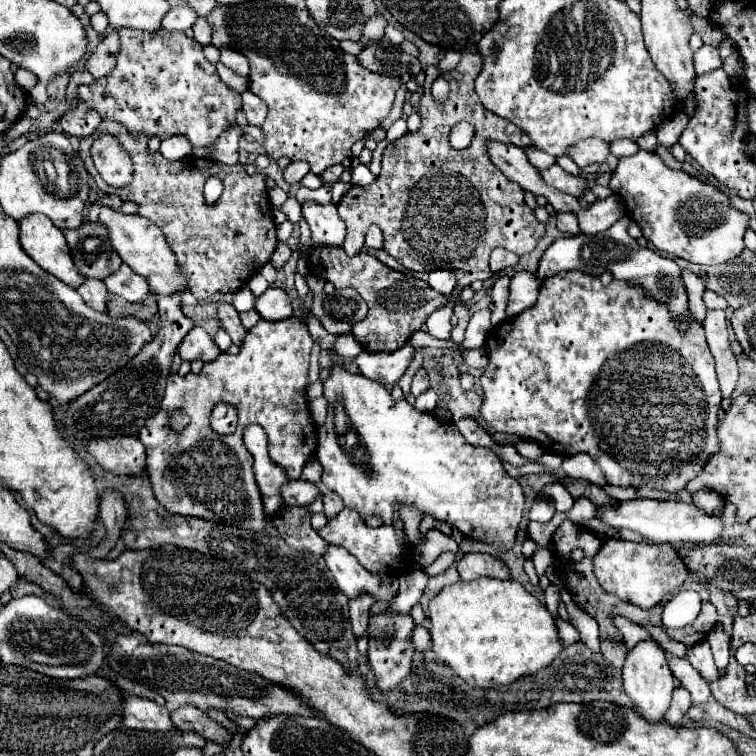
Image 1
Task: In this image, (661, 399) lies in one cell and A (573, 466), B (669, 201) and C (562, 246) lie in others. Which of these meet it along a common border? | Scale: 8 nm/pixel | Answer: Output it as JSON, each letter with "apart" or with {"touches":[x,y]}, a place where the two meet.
{"A":{"touches":[593,460]},"B":"apart","C":{"touches":[657,302]}}

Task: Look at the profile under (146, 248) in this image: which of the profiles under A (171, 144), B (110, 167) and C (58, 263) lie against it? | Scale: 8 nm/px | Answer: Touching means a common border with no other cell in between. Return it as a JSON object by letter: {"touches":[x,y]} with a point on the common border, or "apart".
{"A":"apart","B":"apart","C":"apart"}

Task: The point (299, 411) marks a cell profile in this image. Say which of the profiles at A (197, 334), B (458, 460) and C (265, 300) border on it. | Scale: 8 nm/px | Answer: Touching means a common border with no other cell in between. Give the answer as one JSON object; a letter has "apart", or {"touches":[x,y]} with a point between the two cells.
{"A":{"touches":[213,361]},"B":{"touches":[316,441]},"C":{"touches":[276,320]}}

